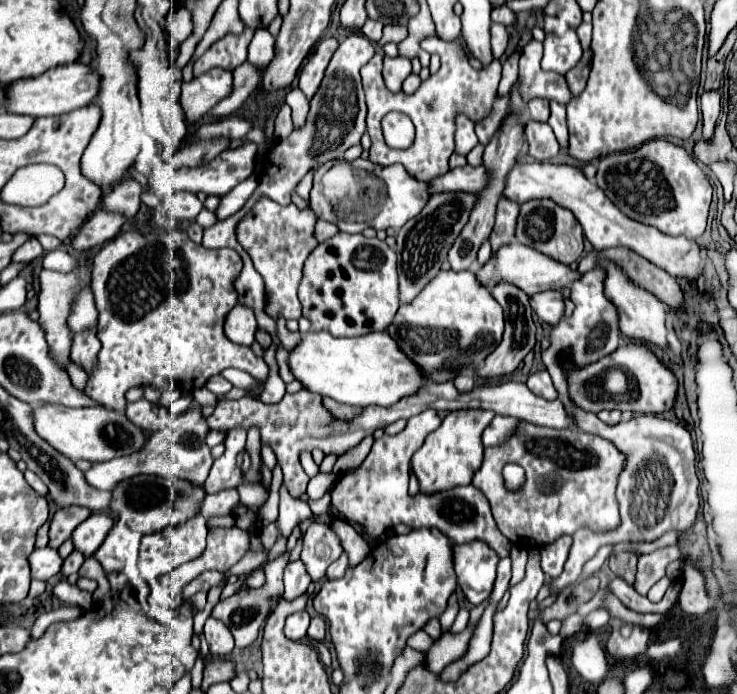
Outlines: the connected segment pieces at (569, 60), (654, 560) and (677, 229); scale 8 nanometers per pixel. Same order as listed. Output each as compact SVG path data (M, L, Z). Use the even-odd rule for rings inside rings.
M569 28L561 36L549 32L545 34L545 56L543 56L541 66L543 70L567 74L579 62L581 54L583 54L583 48L573 28Z
M669 546L669 548L661 548L661 550L655 550L651 554L645 554L639 558L639 564L637 564L637 578L635 578L635 590L639 594L647 594L649 588L661 580L665 576L665 570L667 566L673 562L673 560L679 560L681 558L681 552L679 548L675 546Z
M661 138L631 152L609 154L599 160L595 182L625 216L655 226L663 234L695 240L705 232L713 190L693 156L681 146Z

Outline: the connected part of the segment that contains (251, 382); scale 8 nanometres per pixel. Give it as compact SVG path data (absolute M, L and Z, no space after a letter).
M227 368L223 370L220 375L230 381L233 386L237 388L253 389L260 383L246 372L234 368Z

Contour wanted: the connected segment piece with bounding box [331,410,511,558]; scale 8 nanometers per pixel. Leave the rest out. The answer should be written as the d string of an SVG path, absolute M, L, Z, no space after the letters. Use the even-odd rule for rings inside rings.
M425 410L419 416L409 418L407 428L399 432L397 436L383 436L381 440L375 440L369 456L365 462L357 468L349 468L343 472L337 480L337 484L331 490L331 504L333 508L347 520L363 526L363 538L367 542L379 538L383 532L391 530L397 524L405 524L411 530L419 528L437 528L445 536L449 536L455 544L463 544L469 540L485 540L501 558L509 556L511 542L499 532L489 502L475 486L459 486L451 488L447 492L435 492L431 496L427 494L415 494L409 496L409 479L411 470L411 456L423 440L437 430L441 424L441 418L435 410ZM391 462L391 466L389 466Z

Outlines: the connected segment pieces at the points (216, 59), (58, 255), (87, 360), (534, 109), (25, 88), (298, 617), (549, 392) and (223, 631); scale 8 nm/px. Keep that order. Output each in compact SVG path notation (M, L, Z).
M243 32L241 36L235 34L225 34L217 42L211 44L211 48L197 58L193 74L207 72L211 68L225 68L225 70L235 70L239 64L247 60L247 46L251 42L251 34Z
M53 250L47 252L43 258L43 268L47 270L59 270L59 272L69 272L75 266L75 258L65 252L65 250Z
M93 330L75 334L73 336L73 348L71 348L71 360L77 366L81 366L87 374L91 374L97 368L99 348L101 348L101 342Z
M533 98L533 100L527 102L527 108L529 108L531 120L547 122L547 118L549 118L549 102L547 102L547 100L543 100L543 98Z
M73 62L63 68L47 70L37 78L25 78L9 84L5 106L13 114L27 114L33 118L39 116L61 116L73 112L75 108L83 108L87 104L95 104L101 88L101 76L87 64Z
M305 610L291 614L285 622L285 636L293 642L303 640L307 636L307 628L309 628L309 614Z
M547 370L543 372L535 372L529 376L527 380L527 386L529 390L535 394L535 396L541 396L545 400L555 400L557 398L557 392L553 388L553 382L551 382L551 376Z
M215 618L207 620L205 638L207 638L207 644L209 644L209 654L213 658L225 658L235 648L235 642L233 642L233 636L231 636L229 628Z

